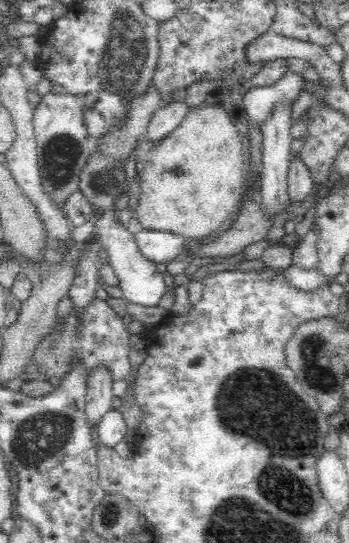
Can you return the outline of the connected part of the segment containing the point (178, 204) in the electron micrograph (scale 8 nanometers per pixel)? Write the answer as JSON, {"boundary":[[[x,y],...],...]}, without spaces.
{"boundary":[[[207,106],[189,112],[173,134],[145,153],[144,180],[135,213],[143,230],[177,235],[187,244],[219,229],[238,205],[244,182],[246,167],[240,137],[231,114]]]}

